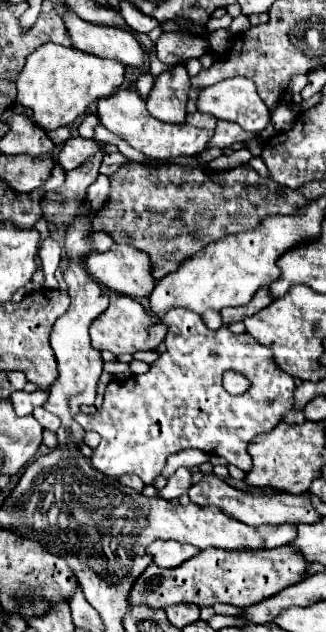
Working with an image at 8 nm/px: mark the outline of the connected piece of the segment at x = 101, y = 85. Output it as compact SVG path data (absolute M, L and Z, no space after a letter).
M46 43L32 51L22 73L16 79L18 103L34 111L34 119L42 129L58 129L82 117L98 99L112 95L124 83L124 65L116 59L102 59L74 47Z

